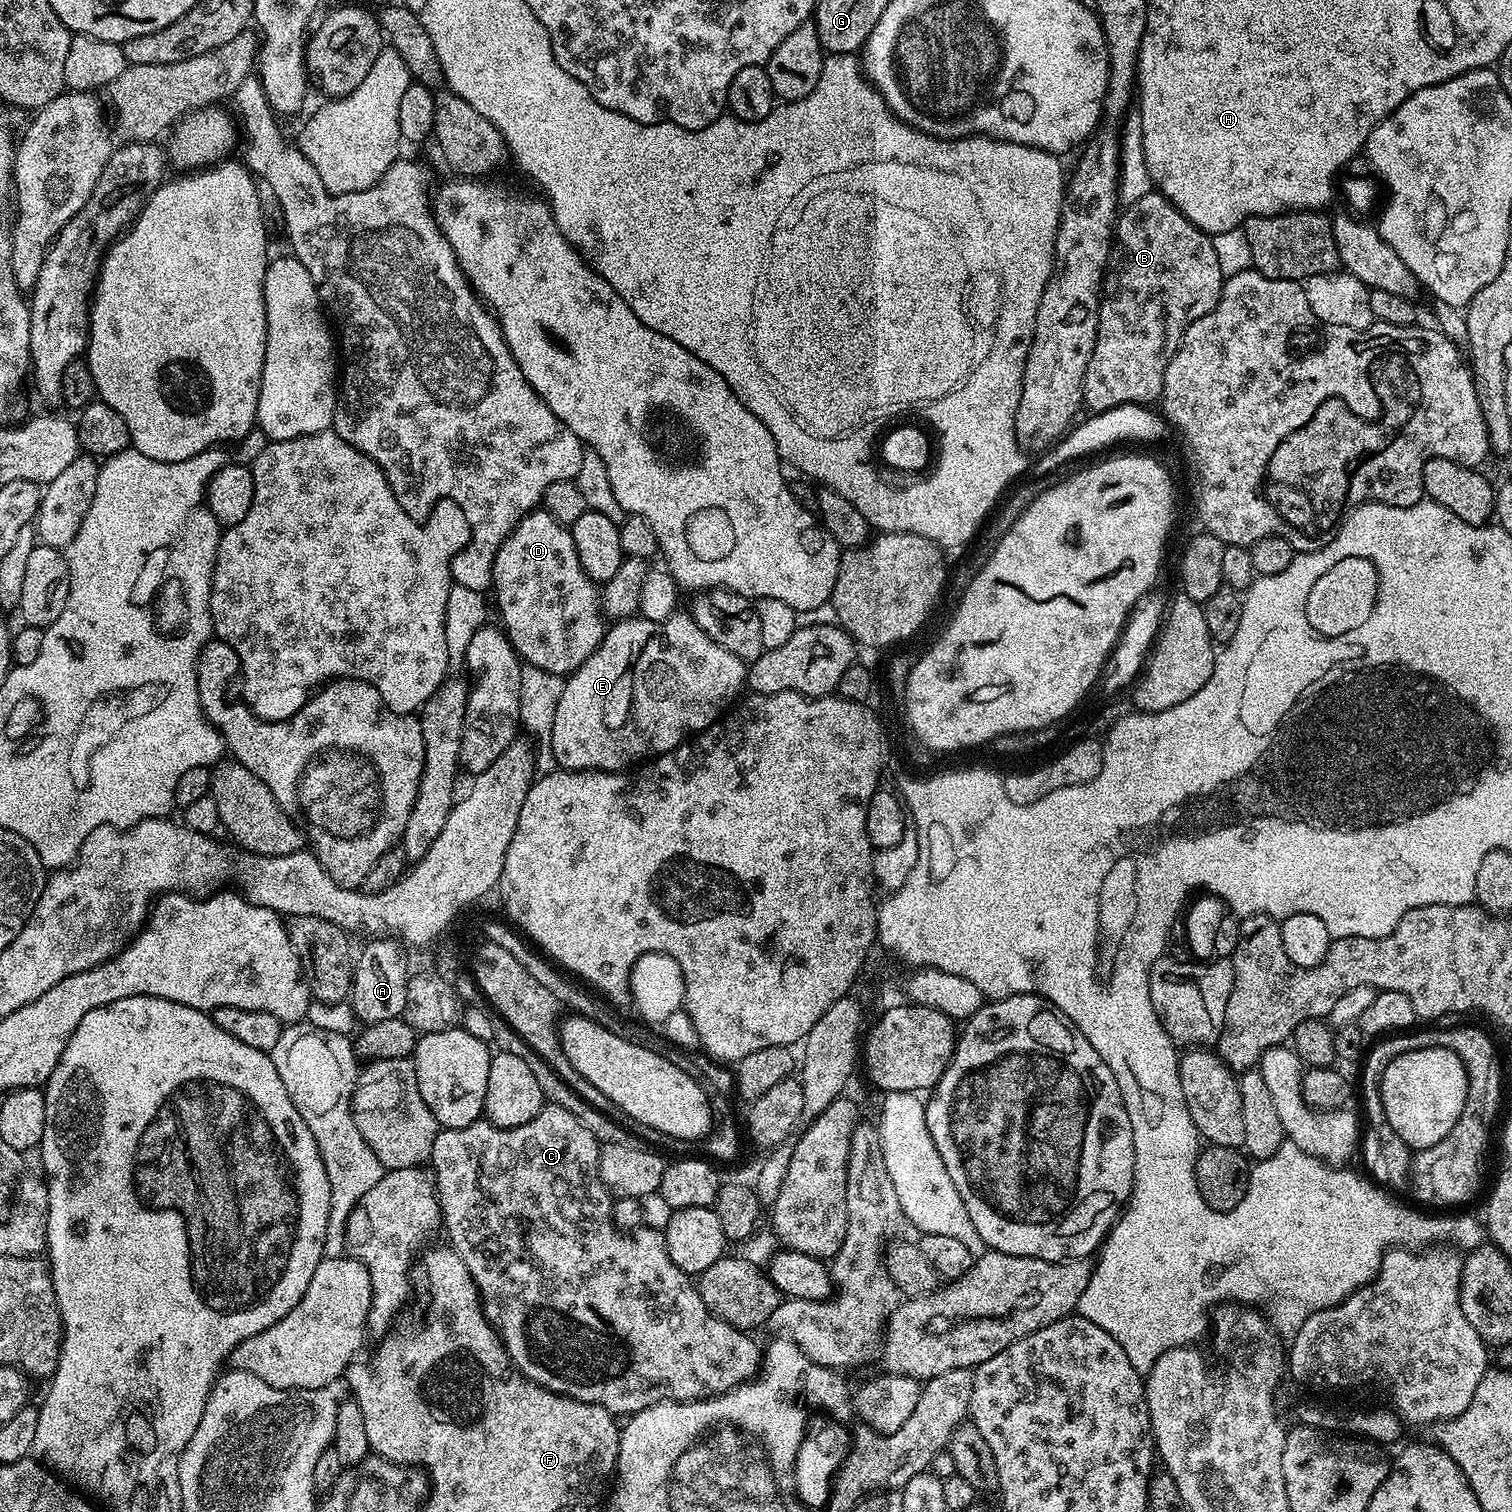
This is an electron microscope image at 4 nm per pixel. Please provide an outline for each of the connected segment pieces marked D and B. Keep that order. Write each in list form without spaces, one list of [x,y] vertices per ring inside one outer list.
[[[537,510],[527,512],[521,520],[514,526],[514,530],[502,542],[502,546],[498,550],[498,554],[492,563],[492,587],[491,591],[496,592],[496,606],[494,608],[500,611],[499,623],[508,634],[508,641],[512,643],[512,649],[516,651],[516,655],[520,657],[523,663],[530,666],[538,666],[538,670],[549,672],[550,674],[558,674],[567,677],[582,666],[582,662],[586,662],[586,658],[590,658],[590,654],[594,654],[594,650],[602,641],[606,631],[606,617],[602,611],[600,602],[601,589],[598,587],[597,581],[592,580],[586,574],[586,570],[582,570],[580,559],[578,558],[578,550],[574,546],[574,538],[569,525],[560,524],[558,518],[554,518],[549,512]]]
[[[1151,190],[1144,197],[1138,198],[1137,201],[1127,205],[1119,213],[1114,225],[1112,252],[1108,255],[1108,266],[1104,270],[1096,341],[1094,342],[1094,350],[1090,354],[1090,362],[1086,366],[1086,374],[1082,382],[1082,394],[1084,395],[1082,401],[1083,407],[1085,409],[1089,408],[1087,411],[1093,414],[1108,411],[1111,408],[1120,407],[1123,404],[1141,404],[1148,406],[1153,402],[1159,401],[1162,390],[1164,389],[1164,371],[1170,362],[1170,358],[1180,349],[1180,340],[1184,336],[1184,332],[1190,326],[1190,322],[1202,318],[1202,314],[1206,314],[1216,305],[1220,297],[1220,291],[1224,289],[1225,279],[1226,277],[1224,277],[1222,270],[1218,266],[1218,257],[1212,245],[1212,236],[1209,233],[1203,232],[1198,226],[1194,226],[1194,222],[1187,220],[1161,192]]]

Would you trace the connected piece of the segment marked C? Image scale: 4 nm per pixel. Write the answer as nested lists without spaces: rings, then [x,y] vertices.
[[[555,1106],[544,1107],[534,1118],[530,1118],[530,1122],[522,1126],[499,1128],[487,1118],[481,1118],[465,1128],[437,1131],[434,1138],[430,1171],[436,1177],[436,1197],[440,1199],[443,1231],[448,1231],[447,1243],[462,1258],[462,1262],[466,1262],[466,1270],[470,1270],[470,1278],[480,1291],[484,1317],[499,1331],[500,1341],[504,1343],[504,1349],[508,1351],[512,1363],[526,1379],[534,1381],[538,1386],[575,1400],[601,1404],[617,1418],[641,1412],[663,1400],[703,1400],[726,1393],[739,1384],[747,1384],[761,1371],[761,1345],[756,1345],[745,1329],[735,1328],[720,1320],[706,1306],[706,1302],[702,1302],[700,1289],[694,1283],[693,1277],[674,1266],[666,1250],[661,1229],[641,1226],[633,1232],[621,1232],[613,1224],[614,1197],[596,1169],[600,1145],[596,1136],[590,1134],[590,1130],[586,1130],[586,1126],[578,1122],[574,1114]]]

